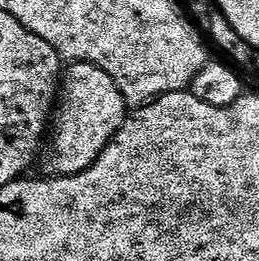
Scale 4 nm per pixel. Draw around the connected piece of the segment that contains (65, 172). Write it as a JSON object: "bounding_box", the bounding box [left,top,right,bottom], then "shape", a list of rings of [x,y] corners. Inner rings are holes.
{"bounding_box":[44,61,126,177],"shape":[[[85,61],[69,64],[63,70],[54,106],[54,124],[50,129],[52,153],[45,152],[44,165],[54,177],[73,177],[89,169],[112,142],[126,116],[126,102],[118,83],[98,67]]]}

